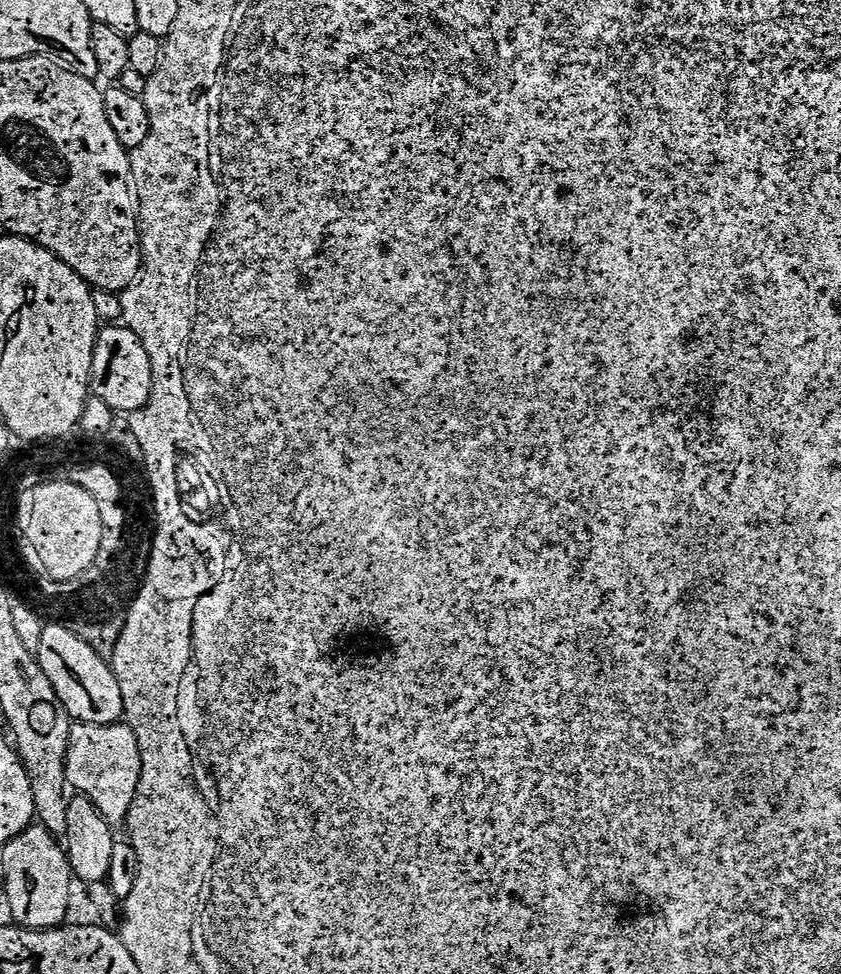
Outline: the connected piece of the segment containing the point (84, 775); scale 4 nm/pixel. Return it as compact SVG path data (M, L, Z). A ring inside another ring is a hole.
M73 723L70 746L66 758L68 783L85 796L113 826L123 825L136 802L136 791L142 774L142 758L138 738L127 723L82 724Z

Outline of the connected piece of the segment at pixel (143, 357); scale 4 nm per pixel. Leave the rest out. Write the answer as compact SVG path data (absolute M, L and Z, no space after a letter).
M104 326L96 338L90 392L116 414L131 414L148 407L152 399L152 363L144 344L127 326Z

